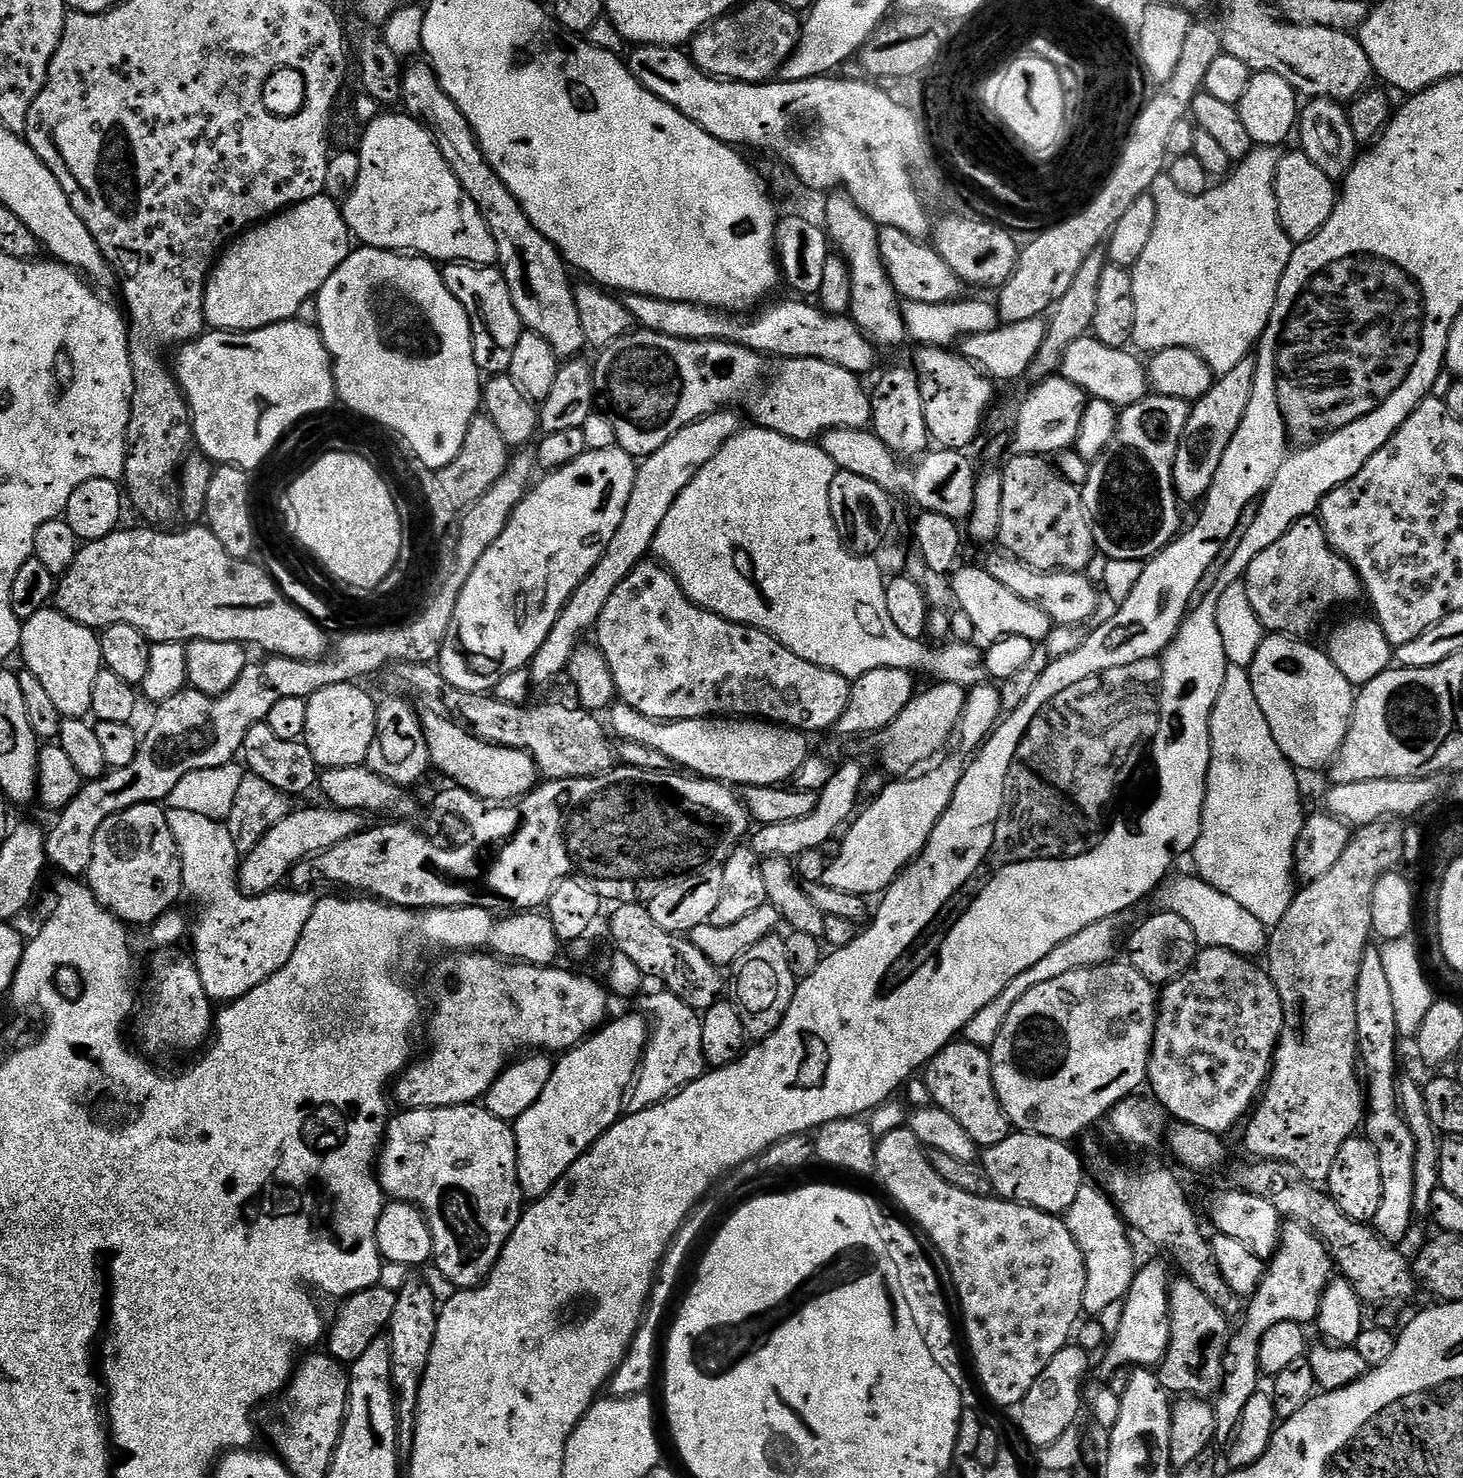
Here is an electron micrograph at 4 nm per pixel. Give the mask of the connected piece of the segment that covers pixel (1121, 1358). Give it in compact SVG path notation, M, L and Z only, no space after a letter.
M1152 1260L1145 1268L1144 1265L1137 1267L1136 1277L1132 1279L1127 1297L1119 1309L1120 1321L1116 1324L1116 1332L1114 1328L1103 1353L1105 1356L1100 1368L1104 1374L1129 1366L1156 1366L1163 1360L1172 1337L1168 1317L1169 1287L1170 1275L1168 1276L1168 1268L1162 1261Z

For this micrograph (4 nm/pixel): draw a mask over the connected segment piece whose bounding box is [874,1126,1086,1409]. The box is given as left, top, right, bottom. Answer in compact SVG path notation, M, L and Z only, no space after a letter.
M906 1126L898 1130L890 1130L890 1134L877 1139L874 1176L884 1183L885 1190L900 1203L901 1210L905 1212L903 1215L921 1233L924 1231L932 1239L933 1246L940 1251L941 1258L948 1263L948 1272L952 1275L952 1284L956 1287L957 1298L960 1299L960 1312L964 1315L964 1336L968 1339L968 1348L972 1351L973 1362L976 1363L976 1376L980 1379L985 1394L1000 1408L1013 1407L1012 1409L1015 1409L1023 1404L1026 1394L1030 1390L1030 1386L1034 1386L1038 1374L1042 1374L1042 1370L1046 1370L1046 1366L1050 1366L1050 1358L1054 1358L1054 1354L1058 1354L1058 1350L1069 1347L1084 1312L1086 1262L1082 1258L1082 1250L1078 1250L1078 1242L1074 1242L1074 1238L1070 1234L1067 1223L1059 1215L1043 1212L1025 1204L1016 1204L1012 1200L1002 1200L995 1194L975 1196L966 1194L966 1190L958 1190L958 1186L950 1186L950 1182L946 1182L946 1178L942 1178L938 1174L938 1170L934 1170L934 1166L928 1160L928 1152L924 1145L918 1142L918 1138L914 1138L914 1134Z

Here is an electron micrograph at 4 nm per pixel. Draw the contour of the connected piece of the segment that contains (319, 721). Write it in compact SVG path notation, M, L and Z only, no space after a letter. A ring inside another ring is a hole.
M349 682L338 686L326 686L309 698L306 710L306 730L303 744L314 754L314 762L321 769L358 766L368 759L368 751L376 733L376 709L374 702L362 689Z

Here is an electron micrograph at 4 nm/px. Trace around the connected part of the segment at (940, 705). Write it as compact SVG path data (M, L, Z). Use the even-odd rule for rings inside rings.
M936 682L933 685L933 688L925 692L923 689L913 696L906 710L902 710L892 725L875 737L876 748L880 751L880 764L889 772L889 777L904 778L915 773L921 767L919 764L930 759L935 752L942 751L948 739L951 736L953 739L957 731L960 715L964 713L965 685L947 682Z

